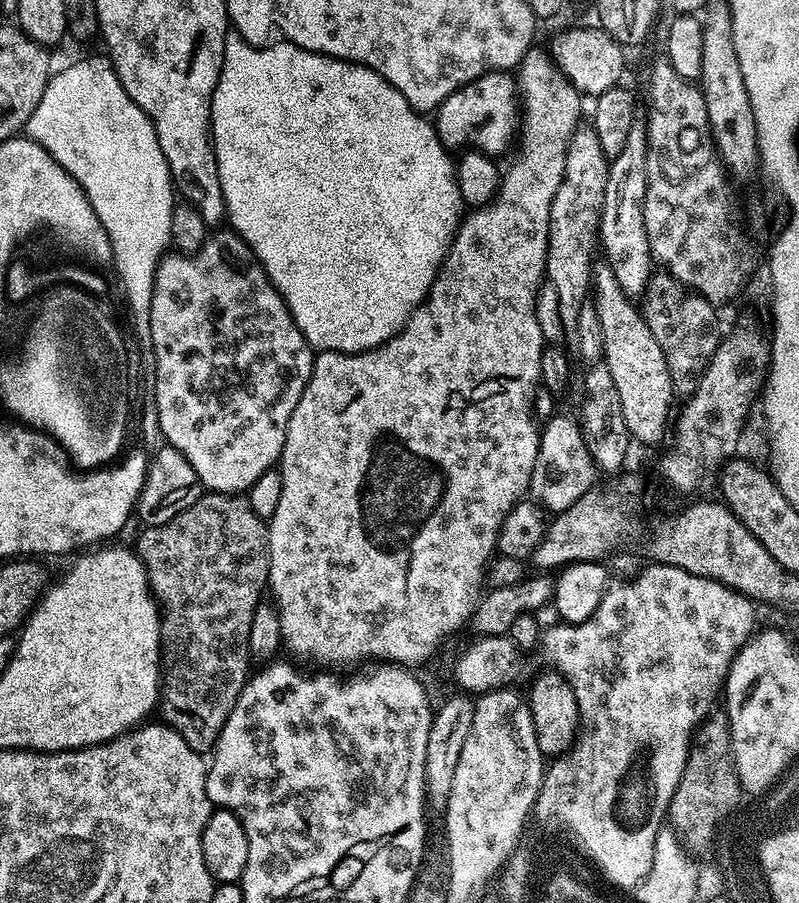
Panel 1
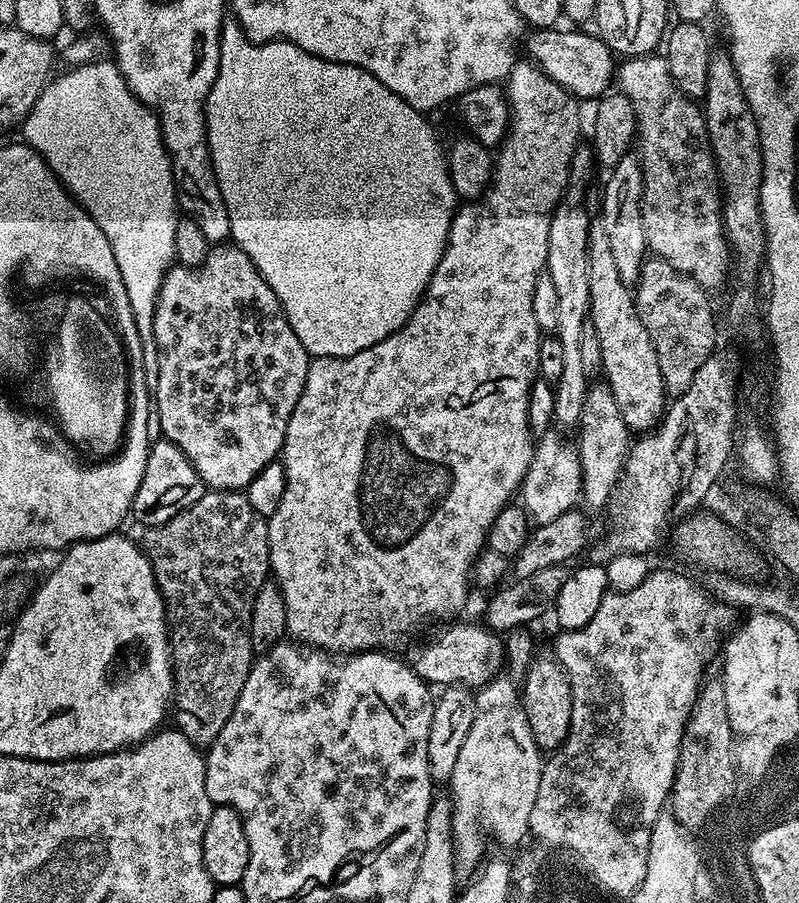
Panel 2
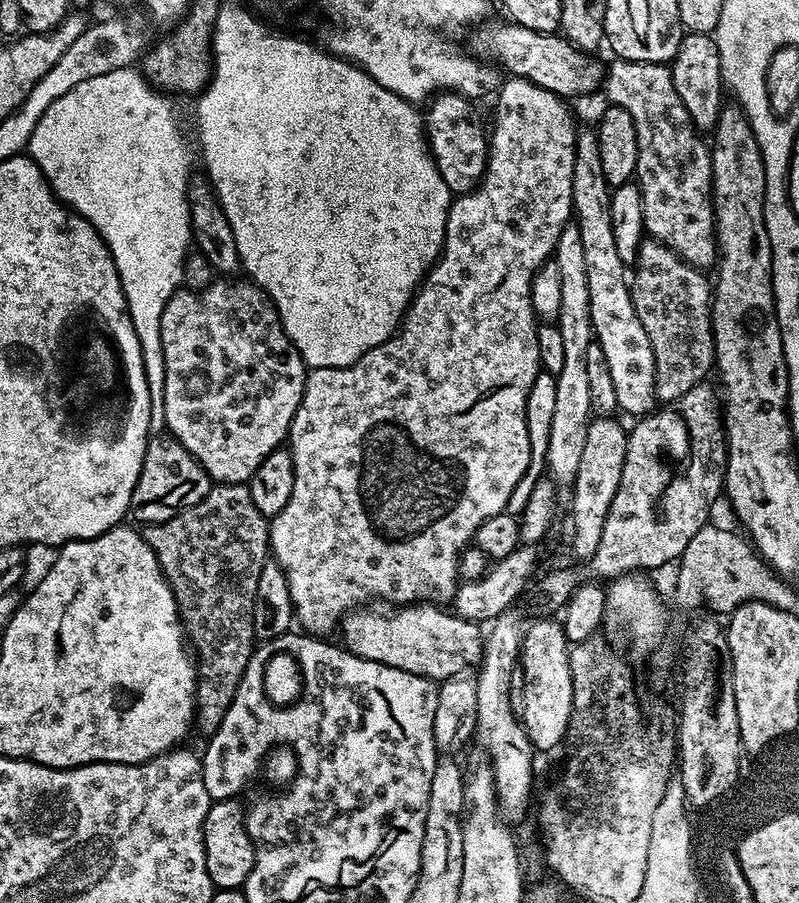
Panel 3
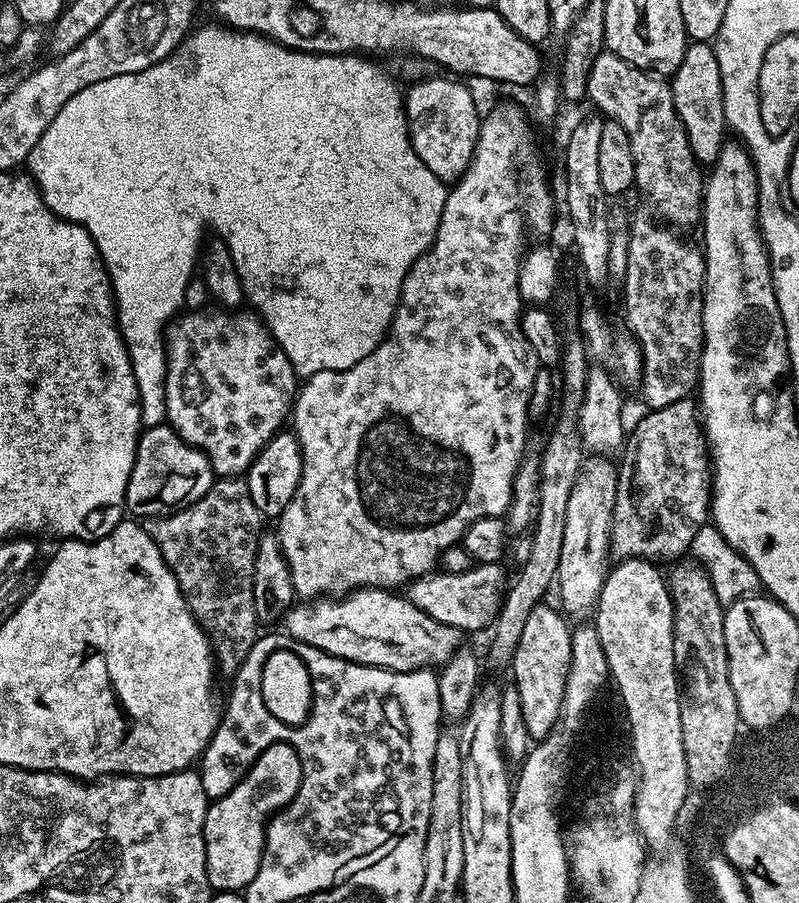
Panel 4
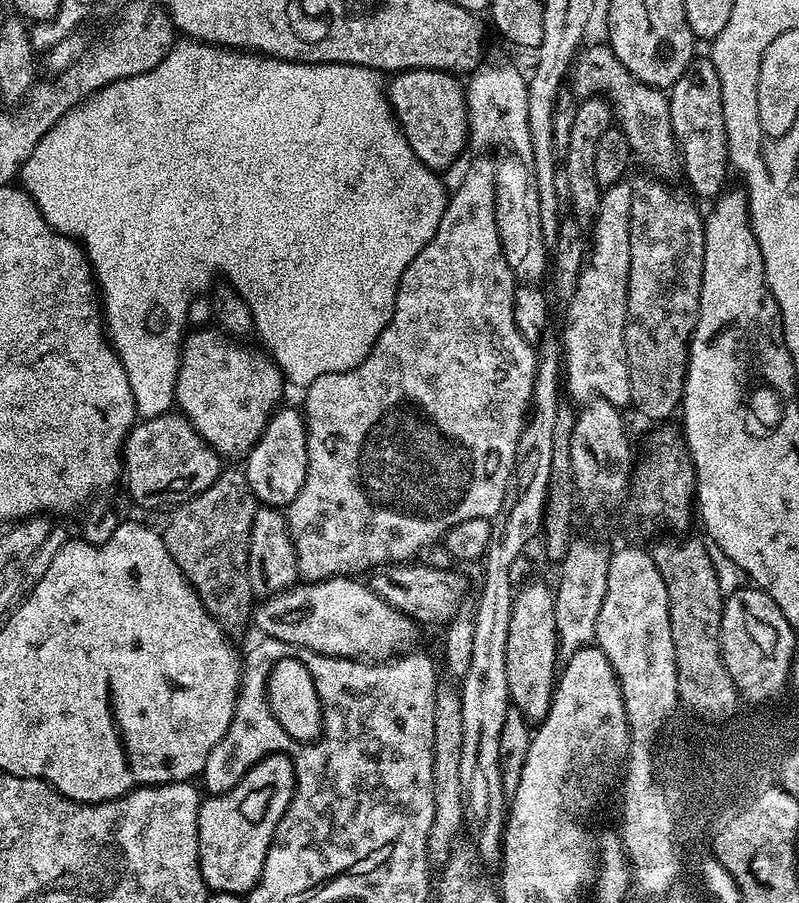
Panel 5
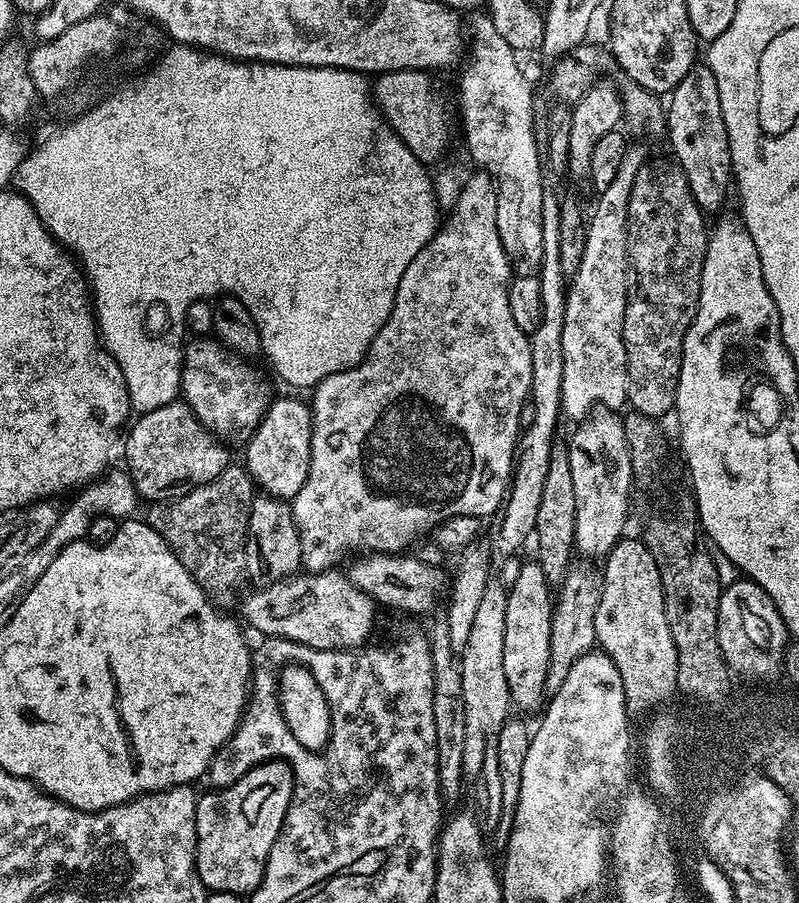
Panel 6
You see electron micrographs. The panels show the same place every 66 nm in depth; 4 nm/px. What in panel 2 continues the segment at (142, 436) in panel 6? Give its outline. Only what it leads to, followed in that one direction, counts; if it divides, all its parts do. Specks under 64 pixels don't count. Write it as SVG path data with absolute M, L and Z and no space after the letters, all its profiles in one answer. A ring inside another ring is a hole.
M163 438L157 439L148 450L146 470L140 476L140 485L132 499L130 509L131 519L136 519L140 526L151 526L170 522L174 514L194 506L198 498L202 498L206 491L204 479L194 470L188 455L174 442Z

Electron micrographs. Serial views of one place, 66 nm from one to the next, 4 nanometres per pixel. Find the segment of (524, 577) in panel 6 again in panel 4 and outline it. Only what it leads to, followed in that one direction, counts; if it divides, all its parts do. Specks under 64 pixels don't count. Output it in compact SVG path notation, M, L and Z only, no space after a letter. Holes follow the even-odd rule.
M542 602L534 610L530 610L510 665L510 680L518 688L522 719L531 739L536 742L545 740L560 723L560 711L566 694L566 678L572 657L572 628L569 621L553 608L548 602Z

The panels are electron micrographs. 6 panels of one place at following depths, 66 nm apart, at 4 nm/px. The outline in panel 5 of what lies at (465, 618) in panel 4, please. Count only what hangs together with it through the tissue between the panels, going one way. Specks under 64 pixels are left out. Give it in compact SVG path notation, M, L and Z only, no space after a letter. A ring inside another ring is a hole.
M405 562L402 564L386 564L371 573L366 583L378 598L382 598L390 606L394 606L403 616L408 616L417 625L447 625L454 617L461 615L464 604L464 591L468 584L459 570L431 569L421 562Z

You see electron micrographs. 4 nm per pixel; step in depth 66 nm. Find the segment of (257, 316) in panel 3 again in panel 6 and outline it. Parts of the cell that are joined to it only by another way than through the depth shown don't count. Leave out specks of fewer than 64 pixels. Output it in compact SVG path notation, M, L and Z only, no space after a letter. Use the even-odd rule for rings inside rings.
M200 338L192 343L196 344L189 348L187 345L182 352L180 390L184 403L189 404L197 418L217 436L243 441L256 431L268 410L267 386L260 381L259 374L246 365L249 363L215 339Z

